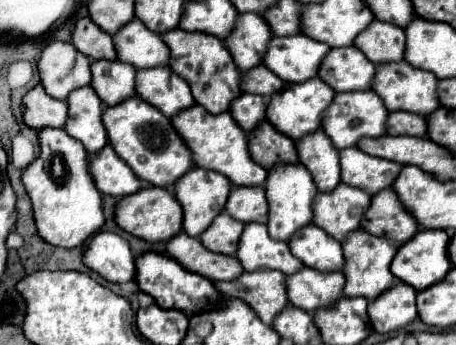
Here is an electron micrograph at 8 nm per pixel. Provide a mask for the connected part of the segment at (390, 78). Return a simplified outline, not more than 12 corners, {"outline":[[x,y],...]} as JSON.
{"outline":[[405,60],[377,66],[373,90],[389,112],[429,116],[437,78]]}

